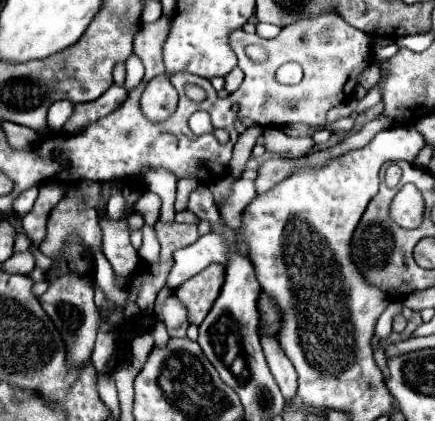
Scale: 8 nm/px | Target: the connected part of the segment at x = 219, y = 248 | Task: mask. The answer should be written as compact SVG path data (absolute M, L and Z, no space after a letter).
M208 233L200 237L196 243L178 249L174 253L174 267L168 275L166 287L178 289L184 281L206 269L206 265L210 263L226 265L226 255L228 255L228 247L224 245L224 241L220 241L220 237L216 237L216 233Z

